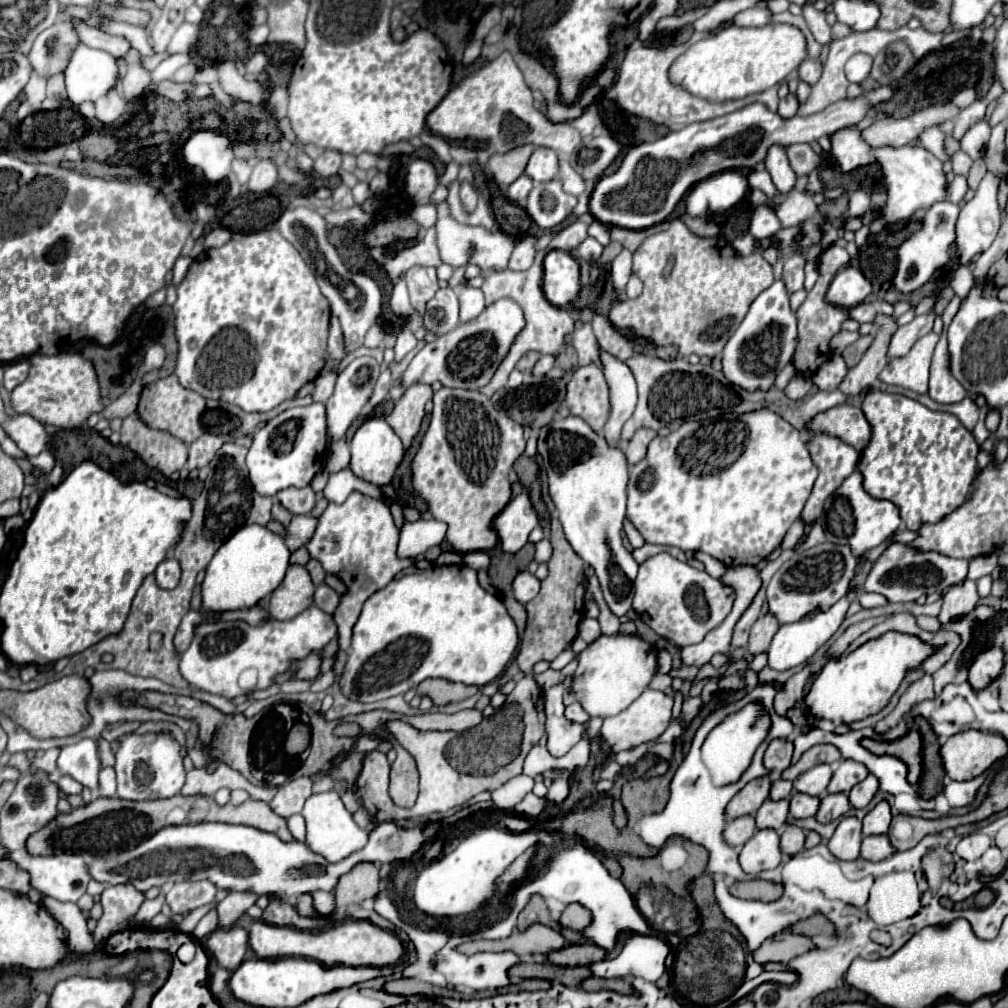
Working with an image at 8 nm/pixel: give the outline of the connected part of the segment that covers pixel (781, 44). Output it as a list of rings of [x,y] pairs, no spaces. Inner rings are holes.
[[[731,24],[695,42],[687,52],[677,56],[669,68],[669,80],[709,102],[739,100],[779,84],[805,58],[805,38],[795,26],[767,24],[761,28],[743,28]]]

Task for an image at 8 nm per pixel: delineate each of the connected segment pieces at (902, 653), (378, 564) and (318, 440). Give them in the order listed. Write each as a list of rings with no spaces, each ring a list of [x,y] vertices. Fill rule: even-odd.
[[[887,632],[881,638],[859,646],[845,658],[829,662],[815,676],[811,690],[805,696],[805,708],[813,718],[825,718],[833,724],[851,724],[877,714],[897,692],[905,672],[909,668],[919,668],[921,662],[933,652],[935,648],[923,644],[917,636]]]
[[[351,492],[343,504],[329,504],[325,508],[315,534],[307,544],[311,558],[319,560],[329,574],[339,576],[347,586],[347,594],[341,596],[341,602],[333,614],[339,628],[339,656],[335,662],[337,676],[341,676],[351,642],[351,630],[361,614],[363,602],[377,590],[385,588],[403,568],[413,566],[413,560],[397,558],[397,540],[399,528],[395,526],[389,508],[381,500],[375,500],[361,492]]]
[[[313,402],[309,406],[295,406],[255,432],[253,444],[247,454],[249,480],[261,496],[275,496],[277,492],[295,486],[305,488],[313,476],[323,468],[323,456],[327,450],[327,430],[325,430],[325,404]]]

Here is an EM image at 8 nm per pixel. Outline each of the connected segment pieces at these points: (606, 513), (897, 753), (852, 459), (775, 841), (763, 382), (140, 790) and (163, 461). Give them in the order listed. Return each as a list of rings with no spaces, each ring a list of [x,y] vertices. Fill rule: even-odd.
[[[567,416],[541,428],[537,450],[543,456],[549,478],[549,496],[559,512],[569,544],[583,562],[595,568],[611,612],[619,618],[625,616],[631,608],[633,582],[639,568],[631,552],[621,542],[629,480],[629,462],[625,452],[619,446],[609,446],[603,434],[591,430],[591,426],[577,416]],[[569,452],[583,452],[583,456],[569,464]]]
[[[909,730],[903,738],[885,742],[885,740],[873,740],[863,738],[861,746],[865,746],[873,754],[889,754],[907,764],[907,780],[909,784],[917,784],[921,776],[921,736],[917,730]]]
[[[817,434],[809,442],[809,454],[819,470],[813,492],[803,508],[803,522],[813,522],[821,516],[825,500],[841,486],[841,482],[853,474],[859,462],[859,452],[839,438],[829,434]]]
[[[759,830],[749,838],[739,854],[739,864],[747,874],[773,870],[781,864],[779,834],[775,830]]]
[[[783,280],[773,282],[767,290],[763,290],[755,302],[751,304],[745,320],[735,330],[735,334],[729,338],[721,352],[723,362],[723,374],[725,378],[741,386],[743,390],[769,390],[773,386],[773,380],[779,370],[791,362],[797,348],[797,320],[795,312],[789,308],[789,294],[785,290]]]
[[[125,732],[119,736],[119,750],[115,752],[117,796],[125,800],[157,800],[179,794],[185,784],[185,768],[181,744],[167,732]]]
[[[131,414],[123,420],[121,426],[121,444],[139,452],[143,462],[151,468],[161,470],[165,476],[181,470],[187,462],[187,444],[179,438],[173,438],[169,432],[151,430],[141,422],[137,414]]]

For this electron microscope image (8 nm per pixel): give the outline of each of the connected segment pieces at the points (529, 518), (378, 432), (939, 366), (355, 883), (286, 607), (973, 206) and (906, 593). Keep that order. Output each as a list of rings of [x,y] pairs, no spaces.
[[[523,492],[515,496],[497,518],[493,518],[493,528],[501,538],[505,552],[517,552],[525,546],[531,530],[537,526],[537,514],[529,502],[529,494]]]
[[[367,418],[359,428],[357,432],[353,434],[351,442],[351,462],[349,462],[349,468],[355,476],[359,476],[361,480],[365,482],[371,482],[375,486],[383,486],[383,484],[391,484],[393,480],[393,474],[403,458],[403,444],[399,440],[399,436],[393,432],[393,428],[385,422],[385,418]]]
[[[941,334],[941,340],[933,354],[931,364],[931,380],[929,380],[929,396],[939,404],[953,404],[961,402],[967,396],[967,390],[953,378],[949,370],[949,350],[947,350],[947,336]]]
[[[361,862],[343,874],[335,886],[335,902],[337,906],[359,904],[377,894],[379,888],[379,870],[371,862]]]
[[[289,566],[281,586],[273,590],[269,600],[269,614],[275,620],[289,620],[313,604],[315,586],[305,566]]]
[[[987,172],[975,196],[961,208],[957,220],[957,250],[961,264],[987,250],[997,236],[1001,224],[1001,212],[997,204],[999,183],[1000,178]]]
[[[891,544],[875,562],[871,574],[865,582],[865,592],[879,592],[889,598],[889,602],[909,602],[923,594],[945,592],[947,588],[961,584],[967,578],[967,560],[949,558],[937,552],[919,552],[907,544]]]

